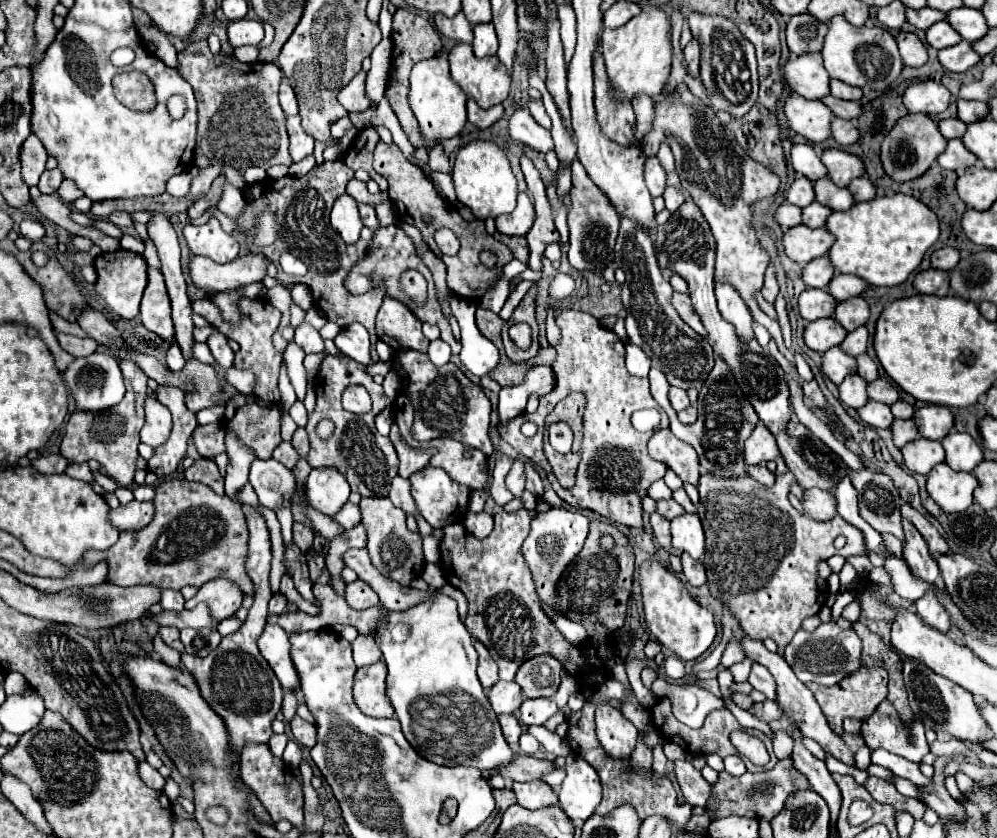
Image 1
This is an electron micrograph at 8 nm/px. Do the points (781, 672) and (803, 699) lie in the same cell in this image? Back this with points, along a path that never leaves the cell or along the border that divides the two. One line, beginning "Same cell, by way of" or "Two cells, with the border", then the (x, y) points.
Same cell, by way of (789, 687)

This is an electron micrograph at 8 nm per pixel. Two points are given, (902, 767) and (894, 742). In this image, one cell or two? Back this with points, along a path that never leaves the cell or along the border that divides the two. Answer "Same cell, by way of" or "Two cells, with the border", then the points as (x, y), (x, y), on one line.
Two cells, with the border (872, 751), (885, 749), (891, 752), (891, 754), (896, 754), (907, 758), (911, 762), (919, 763)

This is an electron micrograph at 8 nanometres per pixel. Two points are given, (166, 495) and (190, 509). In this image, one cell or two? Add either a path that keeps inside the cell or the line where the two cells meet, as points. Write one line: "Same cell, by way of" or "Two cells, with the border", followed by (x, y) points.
Same cell, by way of (169, 505)

